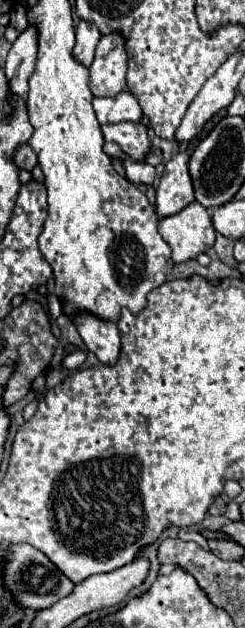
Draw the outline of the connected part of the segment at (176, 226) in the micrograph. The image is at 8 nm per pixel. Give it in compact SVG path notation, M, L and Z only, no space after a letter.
M193 201L183 211L159 221L159 233L173 249L173 261L185 263L205 253L215 243L215 229L209 211Z

